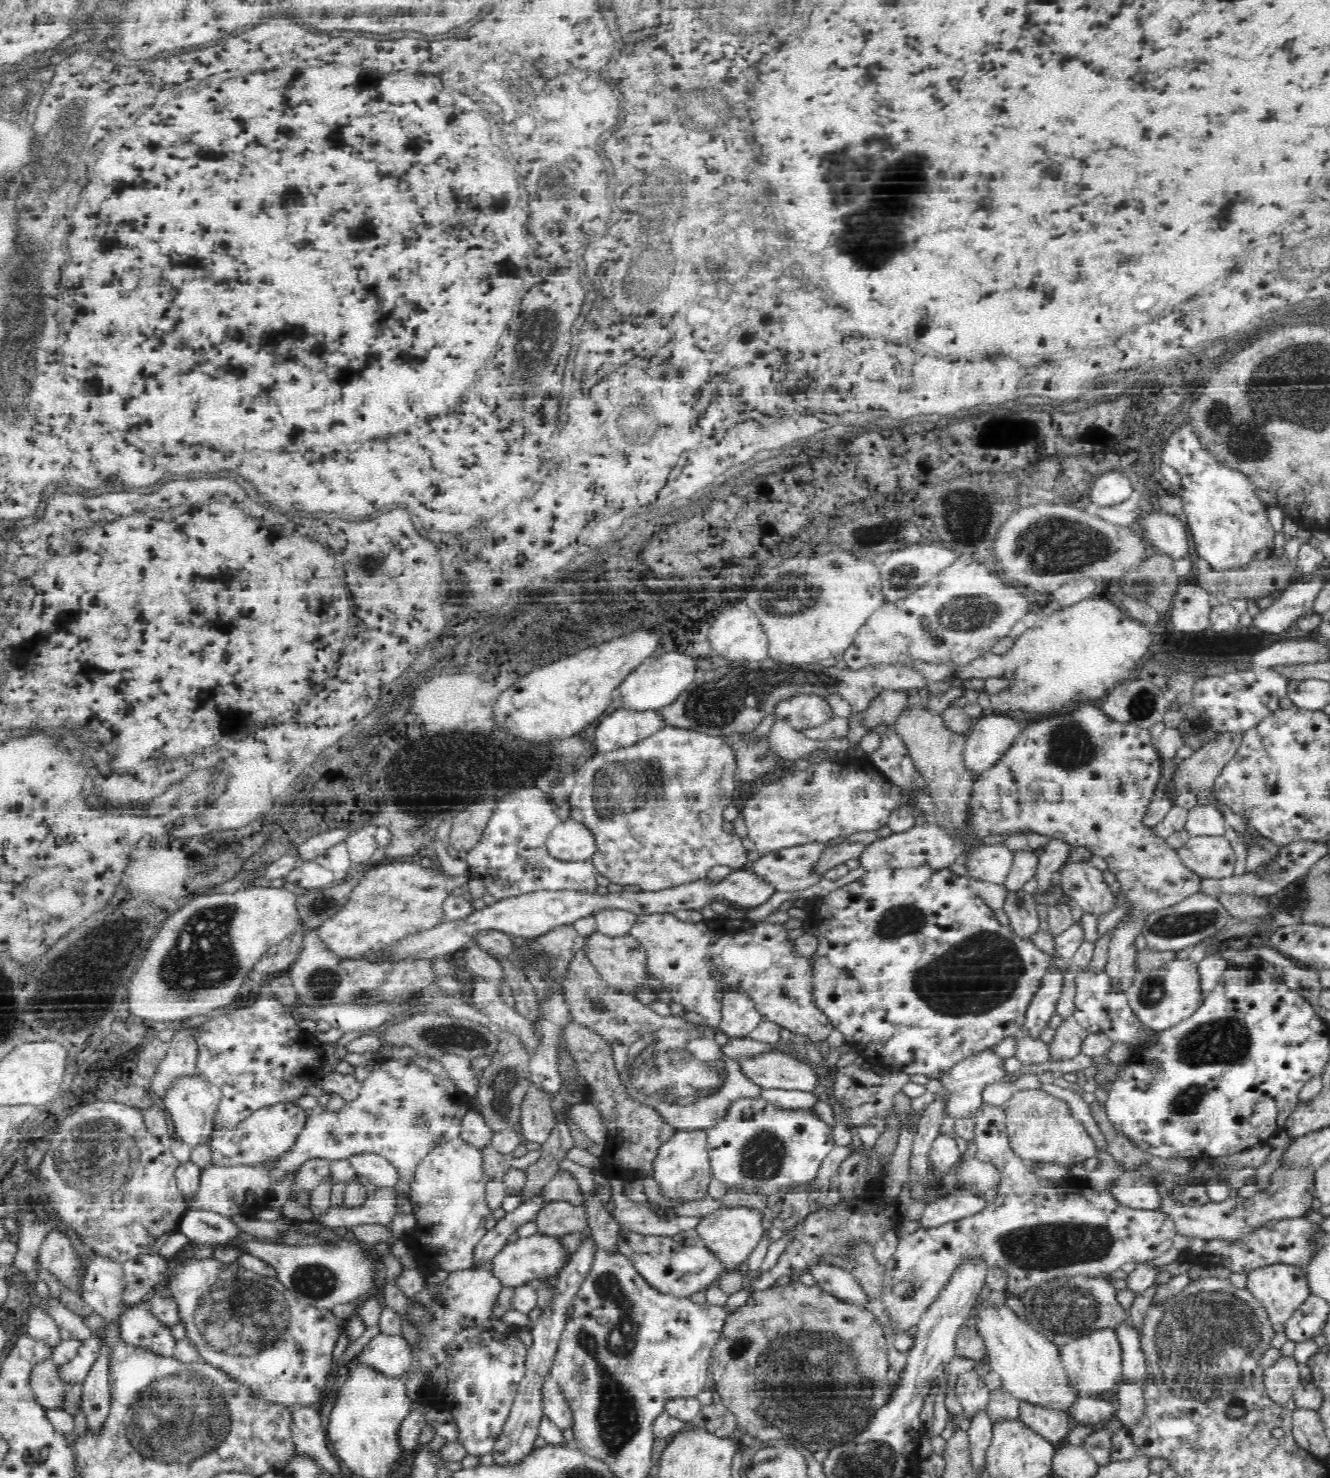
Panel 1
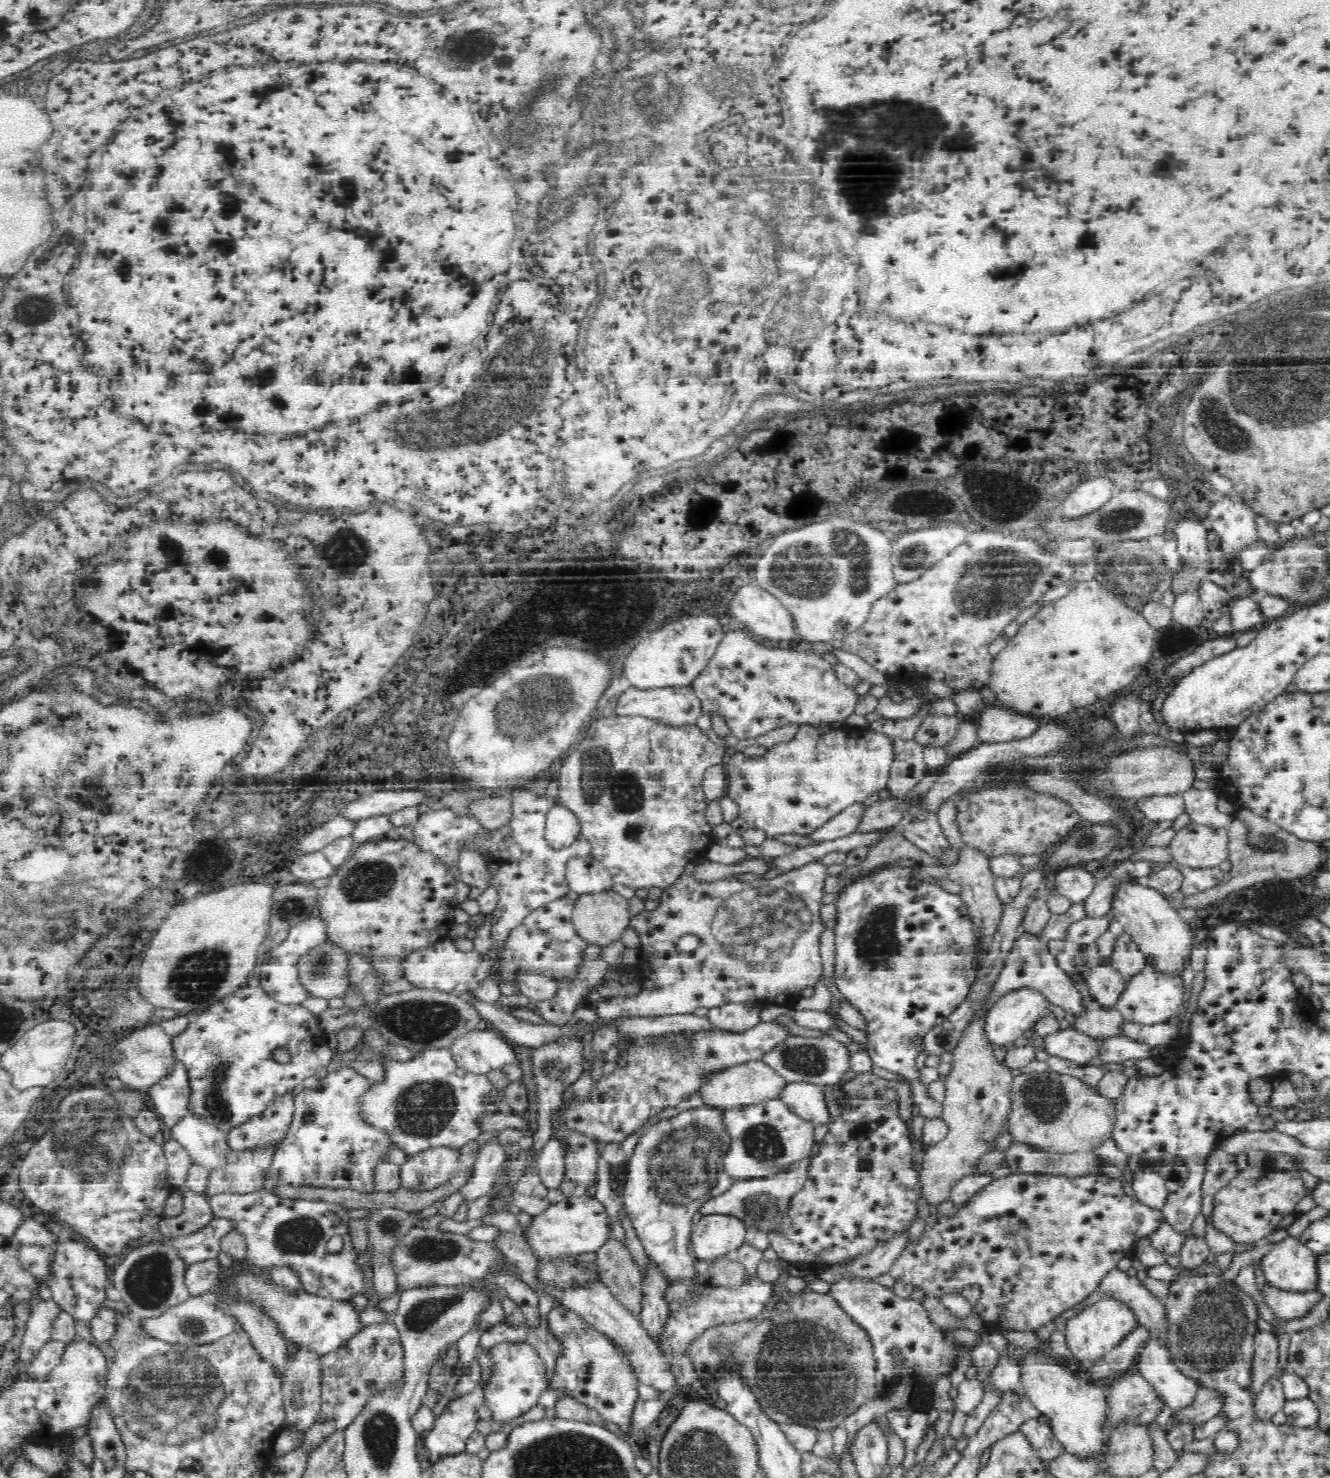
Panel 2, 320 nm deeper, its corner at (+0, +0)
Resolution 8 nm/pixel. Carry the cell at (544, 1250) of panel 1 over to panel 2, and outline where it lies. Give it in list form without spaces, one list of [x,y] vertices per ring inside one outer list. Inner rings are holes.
[[[578,1195],[564,1197],[562,1202],[550,1205],[542,1214],[533,1216],[530,1224],[526,1228],[520,1227],[518,1232],[524,1233],[523,1238],[536,1261],[558,1264],[564,1258],[596,1253],[610,1239],[609,1223],[602,1203]]]

